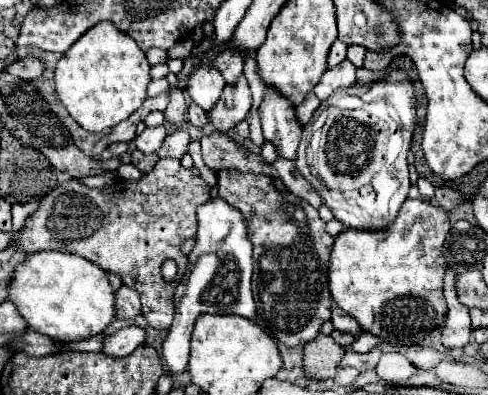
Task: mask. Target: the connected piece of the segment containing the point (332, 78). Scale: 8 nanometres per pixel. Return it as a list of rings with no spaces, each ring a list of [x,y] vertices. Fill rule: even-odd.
[[[344,59],[340,65],[328,69],[320,83],[314,87],[314,93],[318,99],[328,99],[336,89],[344,89],[344,87],[352,87],[356,83],[356,67]]]

